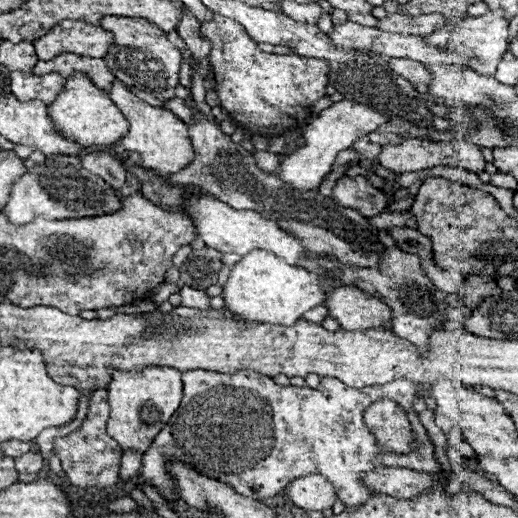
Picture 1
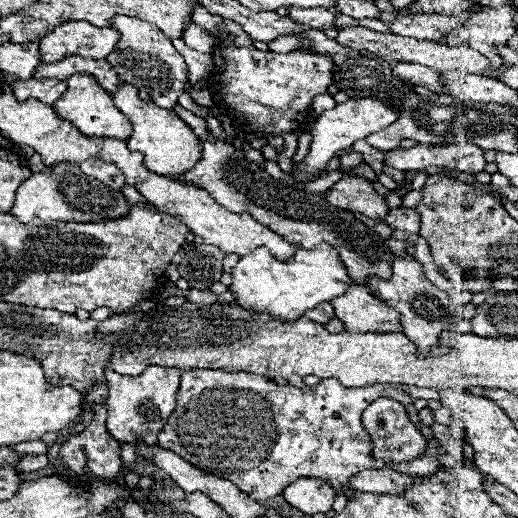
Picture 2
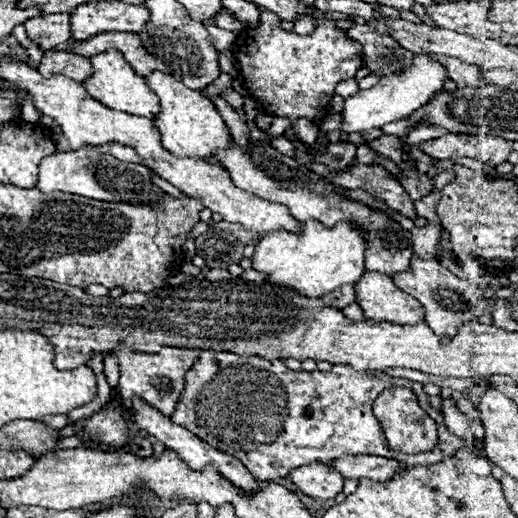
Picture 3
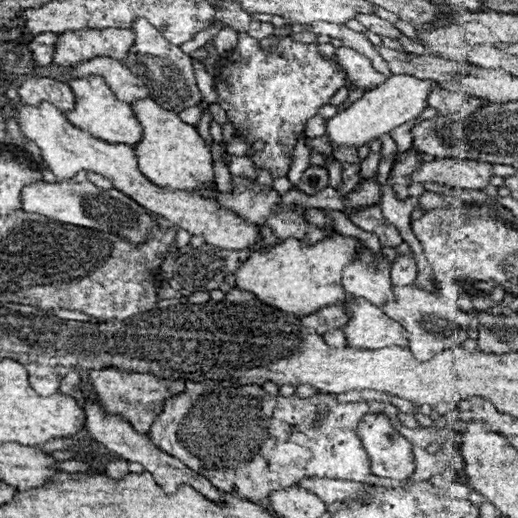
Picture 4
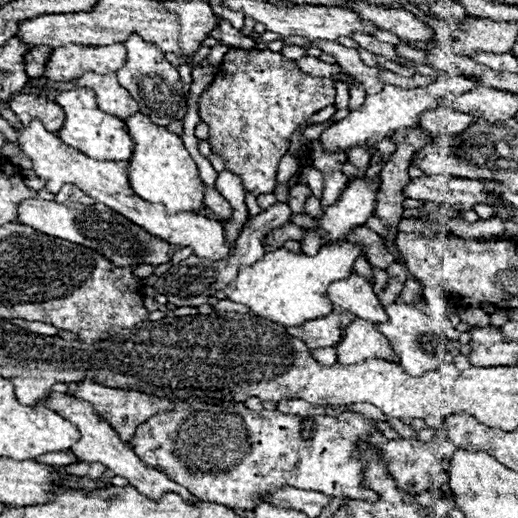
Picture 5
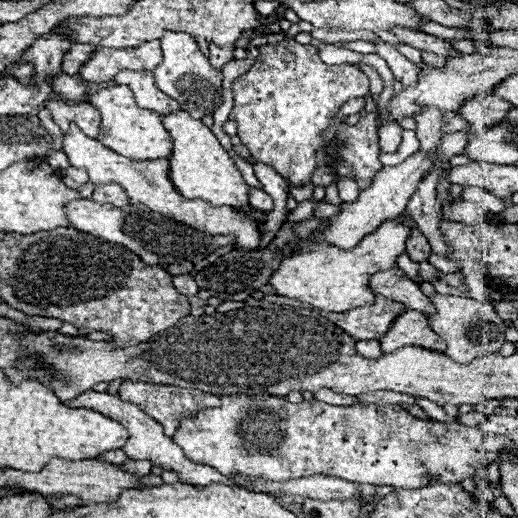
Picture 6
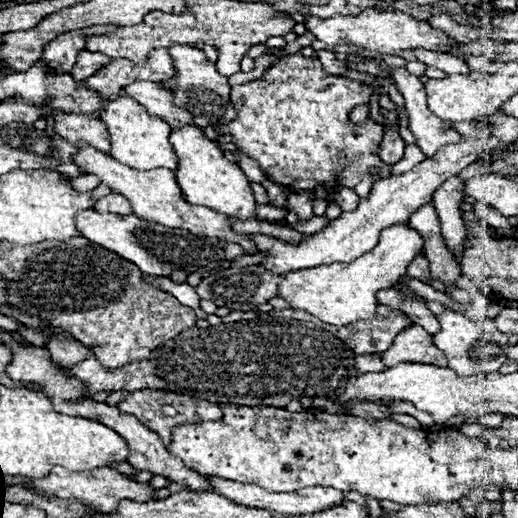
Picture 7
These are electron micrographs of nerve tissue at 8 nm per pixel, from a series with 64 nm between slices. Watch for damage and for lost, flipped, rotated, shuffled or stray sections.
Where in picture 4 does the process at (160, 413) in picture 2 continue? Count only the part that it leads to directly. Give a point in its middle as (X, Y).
(139, 397)

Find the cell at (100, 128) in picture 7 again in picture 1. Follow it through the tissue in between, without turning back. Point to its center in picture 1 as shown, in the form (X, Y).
(24, 87)

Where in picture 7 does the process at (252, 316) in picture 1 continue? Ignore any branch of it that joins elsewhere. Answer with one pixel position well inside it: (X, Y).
(339, 293)

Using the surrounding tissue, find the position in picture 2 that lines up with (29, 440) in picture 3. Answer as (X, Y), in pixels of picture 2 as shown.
(18, 467)

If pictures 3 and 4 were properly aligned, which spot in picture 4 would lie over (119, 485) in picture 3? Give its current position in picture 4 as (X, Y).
(100, 510)

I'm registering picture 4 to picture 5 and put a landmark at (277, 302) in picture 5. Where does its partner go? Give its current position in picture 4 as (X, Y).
(290, 288)

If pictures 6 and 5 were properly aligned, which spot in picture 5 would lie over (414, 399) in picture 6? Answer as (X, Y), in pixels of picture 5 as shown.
(370, 412)

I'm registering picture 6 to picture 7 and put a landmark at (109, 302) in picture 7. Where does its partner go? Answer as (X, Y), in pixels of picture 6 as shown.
(107, 293)

